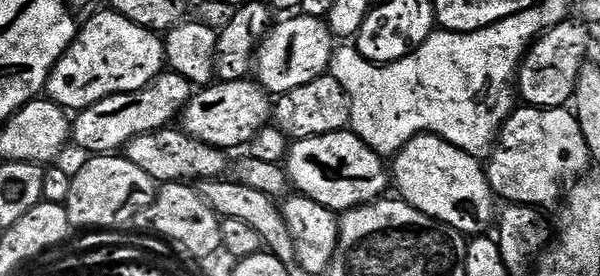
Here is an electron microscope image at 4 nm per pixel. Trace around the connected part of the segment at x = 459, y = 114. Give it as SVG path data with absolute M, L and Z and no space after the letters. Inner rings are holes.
M435 30L426 42L408 56L385 65L359 56L352 58L348 73L340 77L352 99L352 123L349 130L380 155L401 152L398 150L419 132L430 131L430 134L454 145L458 139L471 139L473 134L469 133L469 121L466 121L468 101L462 101L464 93L461 93L466 89L464 74L474 71L476 77L476 71L481 68L479 56L486 53L481 52L482 31L461 32ZM454 93L458 95L456 103Z

